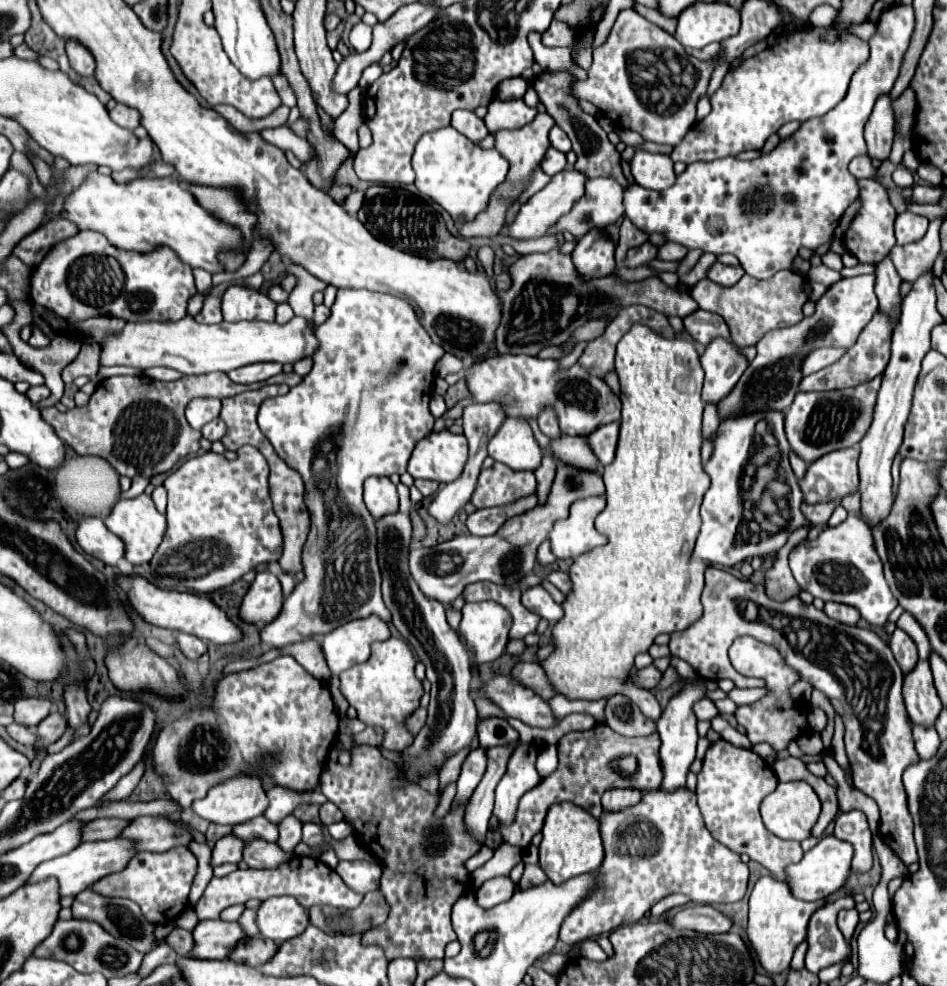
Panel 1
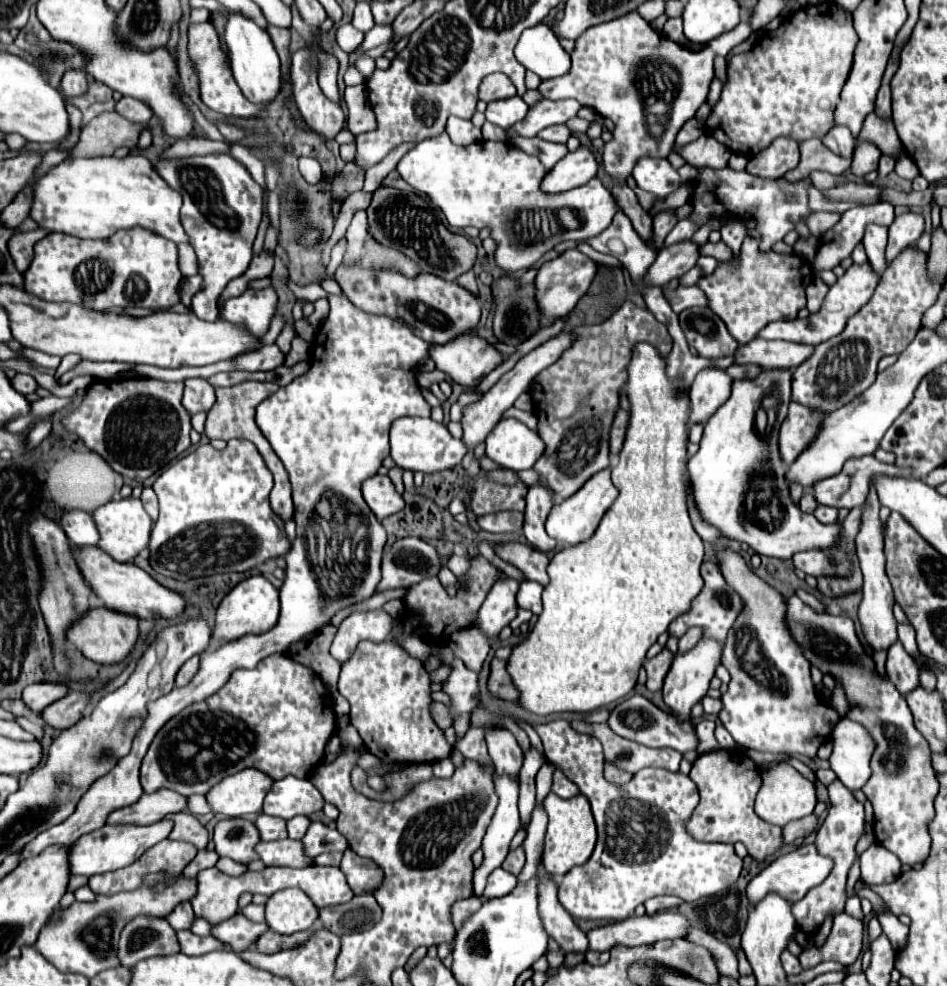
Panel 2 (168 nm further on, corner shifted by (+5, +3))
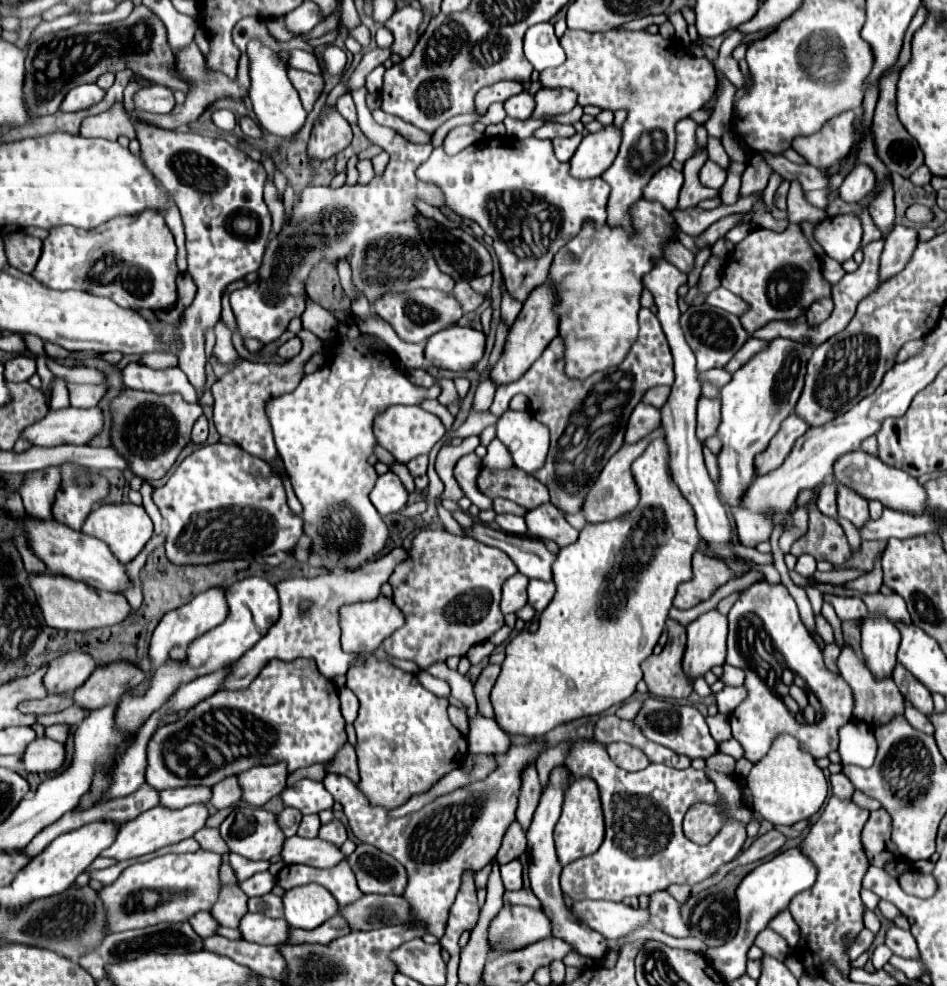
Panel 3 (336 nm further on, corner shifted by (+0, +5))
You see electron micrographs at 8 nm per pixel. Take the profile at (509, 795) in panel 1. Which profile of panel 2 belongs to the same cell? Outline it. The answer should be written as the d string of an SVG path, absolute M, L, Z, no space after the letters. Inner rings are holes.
M495 774L495 786L499 794L499 806L491 820L491 826L483 838L483 852L485 860L483 866L475 870L475 894L483 894L487 876L501 866L503 858L509 852L509 844L515 836L515 832L521 826L519 810L517 810L517 798L519 798L519 782L509 776Z

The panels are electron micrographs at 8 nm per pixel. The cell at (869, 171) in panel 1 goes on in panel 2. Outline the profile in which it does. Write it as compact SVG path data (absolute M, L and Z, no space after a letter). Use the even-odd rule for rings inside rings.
M833 126L825 136L823 144L839 156L851 156L855 148L855 138L851 136L851 130L847 126Z

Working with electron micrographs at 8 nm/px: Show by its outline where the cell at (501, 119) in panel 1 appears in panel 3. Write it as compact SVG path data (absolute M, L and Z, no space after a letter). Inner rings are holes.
M520 92L504 102L504 110L510 118L526 120L526 118L530 118L530 114L534 110L534 98L528 92Z

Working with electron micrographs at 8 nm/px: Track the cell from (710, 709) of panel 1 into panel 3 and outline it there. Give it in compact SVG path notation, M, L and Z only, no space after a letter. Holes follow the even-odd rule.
M726 686L722 692L716 694L716 706L718 706L718 712L720 712L720 714L730 714L730 712L734 712L734 708L742 702L744 696L746 696L744 686L738 686L738 688Z

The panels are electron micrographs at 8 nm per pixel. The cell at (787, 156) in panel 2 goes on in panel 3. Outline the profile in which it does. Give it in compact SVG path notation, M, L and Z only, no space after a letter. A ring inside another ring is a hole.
M752 154L752 158L748 160L748 166L746 166L746 172L742 174L740 196L748 196L750 192L764 190L768 186L770 176L772 176L772 168L768 168L766 158L762 154Z

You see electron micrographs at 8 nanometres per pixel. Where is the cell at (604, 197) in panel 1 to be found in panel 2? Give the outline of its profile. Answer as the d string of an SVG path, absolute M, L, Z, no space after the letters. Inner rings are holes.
M441 134L419 142L411 152L407 152L399 160L397 172L415 190L425 192L431 198L431 202L443 210L451 226L475 226L479 230L489 228L491 238L497 242L495 262L505 274L515 274L519 270L533 268L549 250L553 250L557 244L565 240L583 240L603 232L615 216L615 200L599 178L593 178L585 186L571 188L567 192L543 192L541 182L547 176L545 166L537 160L537 156L525 154L511 142L475 142L469 146L455 146L447 138L447 134Z

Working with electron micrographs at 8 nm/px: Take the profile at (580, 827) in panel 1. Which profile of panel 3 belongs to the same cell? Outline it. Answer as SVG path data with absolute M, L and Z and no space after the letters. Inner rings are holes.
M578 778L566 792L564 792L564 804L562 804L562 816L554 828L554 842L556 842L556 854L562 866L584 858L588 854L594 854L604 838L604 818L602 818L602 806L600 806L600 794L598 786L592 784L590 778Z

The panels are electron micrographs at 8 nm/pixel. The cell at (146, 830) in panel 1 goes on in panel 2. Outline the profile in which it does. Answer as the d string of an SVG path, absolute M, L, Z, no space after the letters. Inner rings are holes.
M171 814L167 818L173 818L175 826L173 826L173 832L169 834L171 840L183 840L183 842L191 842L193 846L197 846L199 850L205 850L207 848L207 842L209 842L209 836L207 836L207 830L203 824L199 824L199 820L195 816L189 816L189 814Z

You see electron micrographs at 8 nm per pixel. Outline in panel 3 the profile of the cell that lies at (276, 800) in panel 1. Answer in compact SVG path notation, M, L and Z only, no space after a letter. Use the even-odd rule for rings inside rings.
M302 778L292 786L284 788L280 800L286 808L296 808L302 814L318 814L322 810L332 808L334 804L332 794L324 788L324 784L312 782L308 778Z

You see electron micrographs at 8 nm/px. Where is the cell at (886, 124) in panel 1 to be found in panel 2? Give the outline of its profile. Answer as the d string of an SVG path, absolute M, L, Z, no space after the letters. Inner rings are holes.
M863 142L855 148L853 154L853 164L851 164L851 174L855 178L865 178L869 172L877 170L879 166L879 158L881 158L881 150L875 144Z

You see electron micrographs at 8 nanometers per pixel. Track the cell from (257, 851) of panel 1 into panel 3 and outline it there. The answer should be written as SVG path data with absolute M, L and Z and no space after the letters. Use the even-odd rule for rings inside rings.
M286 838L280 850L284 864L306 864L314 868L332 868L344 860L340 848L326 844L320 838Z

